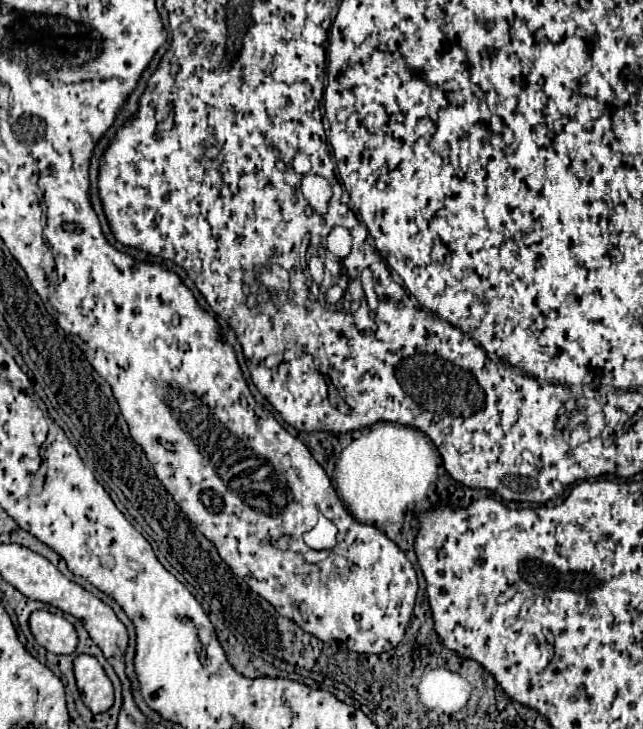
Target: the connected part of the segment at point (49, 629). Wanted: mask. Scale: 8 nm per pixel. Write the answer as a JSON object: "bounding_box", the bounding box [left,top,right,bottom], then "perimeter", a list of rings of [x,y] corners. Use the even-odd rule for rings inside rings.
{"bounding_box":[30,610,78,654],"perimeter":[[[34,610],[30,614],[30,632],[34,640],[54,654],[72,654],[78,644],[74,626],[62,616],[46,610]]]}

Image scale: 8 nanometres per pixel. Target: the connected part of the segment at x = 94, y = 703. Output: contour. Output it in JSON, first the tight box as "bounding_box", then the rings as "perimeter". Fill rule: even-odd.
{"bounding_box":[74,654,114,712],"perimeter":[[[80,654],[74,658],[74,676],[84,704],[92,712],[106,712],[114,702],[112,682],[94,656]]]}

